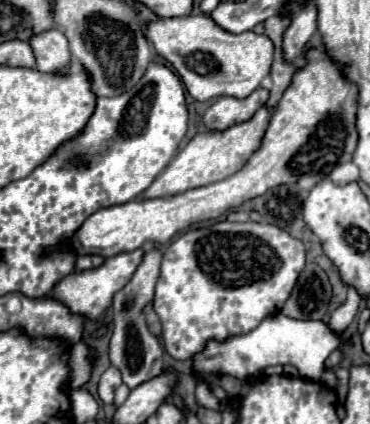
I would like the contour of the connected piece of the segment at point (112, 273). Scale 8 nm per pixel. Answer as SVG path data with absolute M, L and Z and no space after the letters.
M143 249L107 257L99 269L91 269L85 273L71 273L71 275L63 277L55 285L53 297L57 297L57 301L65 301L65 305L69 305L69 309L73 309L73 313L85 313L85 317L89 317L89 319L99 319L99 317L103 317L105 309L111 305L113 295L129 283L135 269L143 261L143 257L145 257Z

